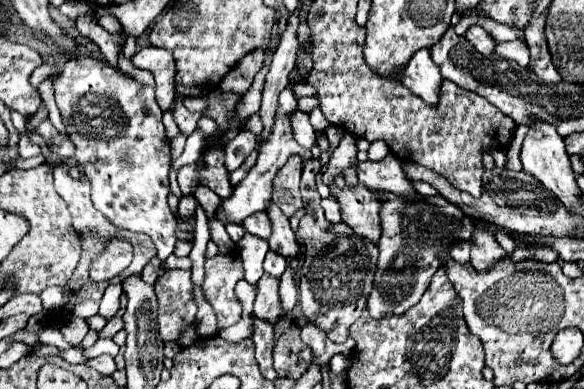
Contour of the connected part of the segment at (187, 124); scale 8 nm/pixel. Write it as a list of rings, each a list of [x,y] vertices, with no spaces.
[[[176,95],[175,97],[175,109],[173,111],[173,117],[177,123],[180,131],[183,131],[185,135],[191,135],[196,129],[196,122],[200,119],[202,113],[192,113],[184,106],[184,98]]]

